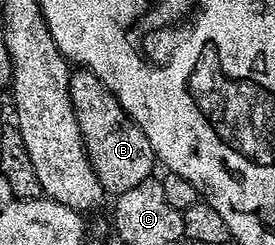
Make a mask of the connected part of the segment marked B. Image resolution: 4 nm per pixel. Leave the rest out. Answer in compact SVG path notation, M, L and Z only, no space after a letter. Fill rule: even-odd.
M86 70L72 71L69 98L73 102L73 114L77 116L87 157L104 193L117 197L154 173L151 171L157 168L157 161L153 146L149 146L149 138L145 138L145 134L127 117L121 102L117 102L115 95L94 74Z

